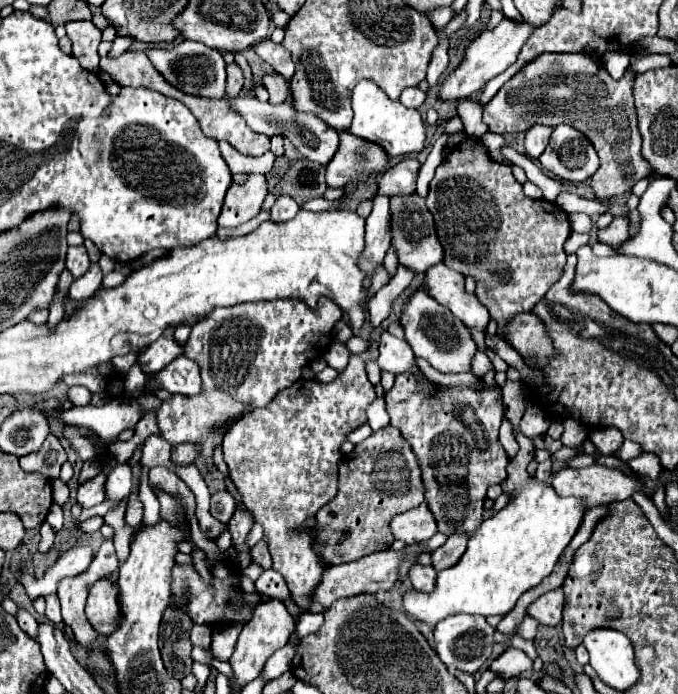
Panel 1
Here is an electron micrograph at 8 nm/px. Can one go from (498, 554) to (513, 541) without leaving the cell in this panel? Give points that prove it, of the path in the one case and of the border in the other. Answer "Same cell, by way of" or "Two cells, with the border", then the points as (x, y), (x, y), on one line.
Same cell, by way of (502, 543)

